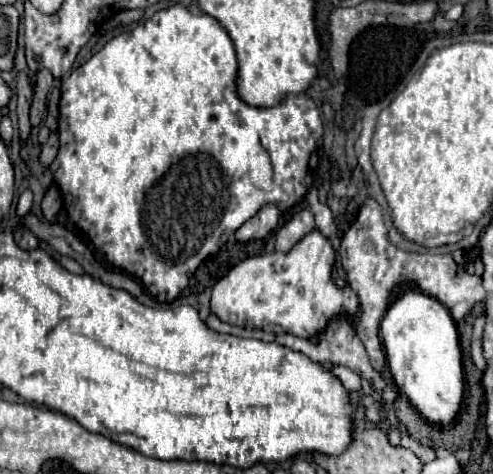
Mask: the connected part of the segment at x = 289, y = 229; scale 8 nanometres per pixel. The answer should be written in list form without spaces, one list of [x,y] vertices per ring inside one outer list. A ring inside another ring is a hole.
[[[309,209],[299,211],[297,215],[291,217],[291,221],[287,221],[275,237],[275,249],[281,253],[289,253],[293,249],[293,245],[297,245],[307,233],[311,233],[315,229],[315,221],[313,221],[313,213]]]

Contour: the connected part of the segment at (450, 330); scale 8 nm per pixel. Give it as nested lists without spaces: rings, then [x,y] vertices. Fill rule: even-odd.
[[[407,289],[397,299],[395,307],[397,307],[397,313],[393,313],[393,317],[391,317],[391,309],[389,309],[389,317],[385,315],[383,317],[385,323],[381,323],[381,337],[385,341],[385,353],[387,353],[387,363],[389,363],[393,381],[399,387],[399,391],[411,401],[411,405],[429,423],[449,425],[457,417],[457,413],[461,409],[461,401],[463,401],[463,365],[461,365],[461,349],[459,349],[459,335],[455,329],[455,321],[451,319],[449,311],[437,299],[425,295],[417,289]],[[395,327],[403,327],[403,333],[395,333]]]

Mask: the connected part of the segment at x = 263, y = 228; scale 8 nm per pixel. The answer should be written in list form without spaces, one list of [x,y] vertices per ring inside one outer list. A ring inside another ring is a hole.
[[[265,205],[253,219],[249,219],[247,223],[243,223],[235,231],[237,241],[245,243],[245,241],[251,241],[251,239],[263,239],[263,237],[267,237],[279,225],[279,217],[281,217],[281,213],[277,211],[277,207]]]

